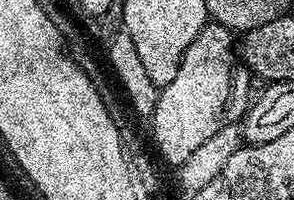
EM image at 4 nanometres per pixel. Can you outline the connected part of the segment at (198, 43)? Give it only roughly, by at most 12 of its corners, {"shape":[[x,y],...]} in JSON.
{"shape":[[205,25],[150,124],[172,167],[248,112],[231,29]]}

